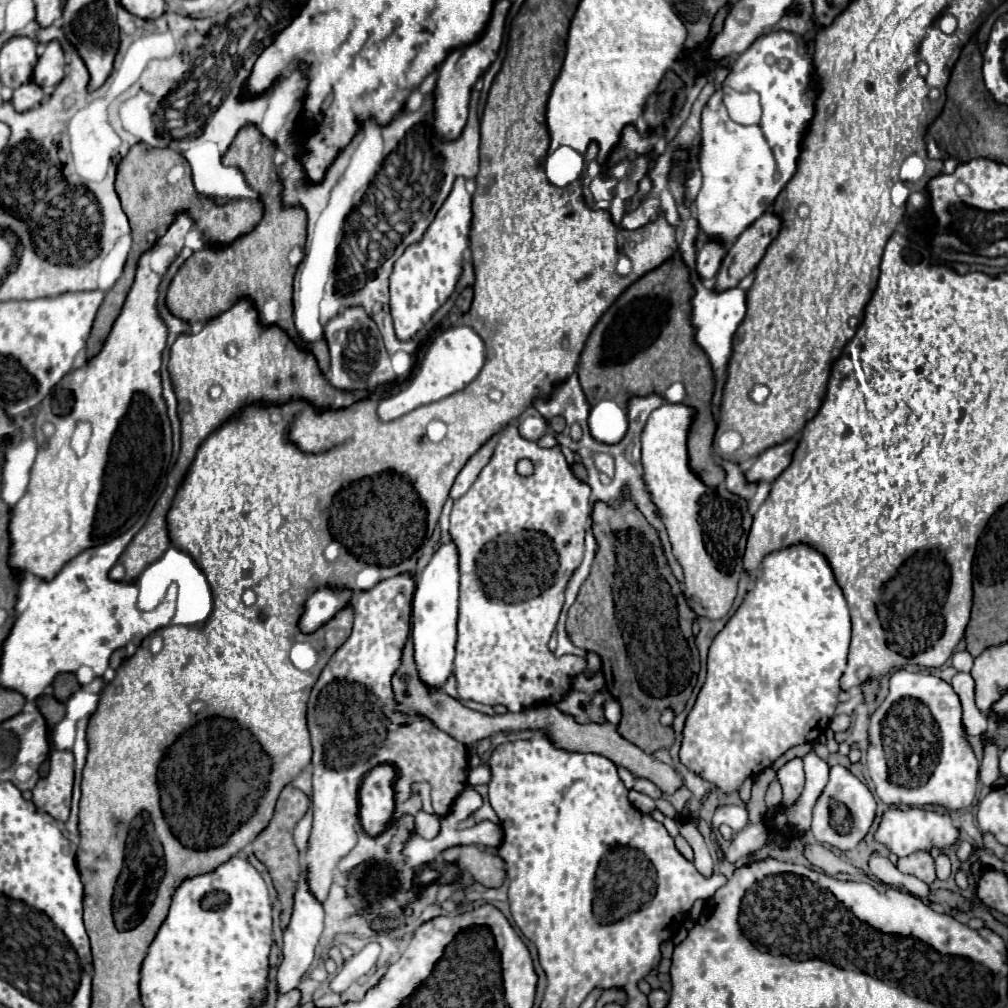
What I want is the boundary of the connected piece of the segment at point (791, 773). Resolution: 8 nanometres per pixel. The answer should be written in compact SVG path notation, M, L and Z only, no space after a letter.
M793 759L789 761L787 765L783 765L777 773L777 779L783 787L783 799L781 799L781 805L787 809L787 807L793 807L803 791L803 783L805 783L805 777L803 777L803 761L801 759Z

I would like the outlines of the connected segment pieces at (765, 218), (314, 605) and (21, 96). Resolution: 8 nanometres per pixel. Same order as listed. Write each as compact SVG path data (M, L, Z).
M773 211L763 213L755 225L747 227L743 235L739 235L739 241L735 241L721 263L721 271L715 279L715 289L731 289L735 287L743 277L755 271L759 261L763 259L767 247L773 243L773 239L781 231L781 217Z
M337 585L319 587L307 597L303 605L303 613L299 617L299 631L315 633L325 623L329 623L341 609L353 605L353 597L355 591L349 587L337 587Z
M29 81L29 83L25 83L23 87L19 87L19 89L13 91L13 99L11 99L11 103L13 103L15 111L25 113L25 111L33 109L35 105L39 105L41 99L43 99L43 91L41 91L35 83Z

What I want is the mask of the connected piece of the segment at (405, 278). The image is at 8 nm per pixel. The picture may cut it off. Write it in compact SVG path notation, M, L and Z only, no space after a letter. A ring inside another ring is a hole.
M457 177L453 191L449 193L437 217L429 225L420 242L405 249L397 259L391 275L391 315L395 323L395 333L401 341L411 339L447 301L453 293L455 283L461 275L463 251L469 245L469 225L471 225L471 195L465 189L465 179Z

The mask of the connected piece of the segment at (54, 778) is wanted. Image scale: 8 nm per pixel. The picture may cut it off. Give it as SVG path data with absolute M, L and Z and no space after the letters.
M51 751L51 769L45 779L39 779L33 787L33 803L39 811L49 813L57 821L69 819L71 789L73 789L73 753Z

